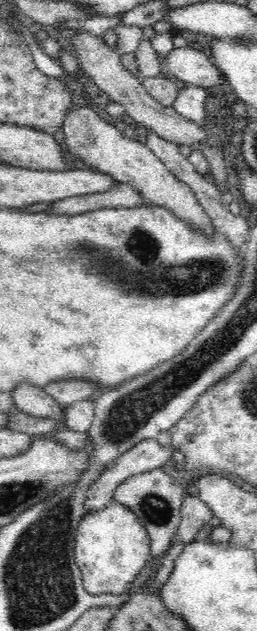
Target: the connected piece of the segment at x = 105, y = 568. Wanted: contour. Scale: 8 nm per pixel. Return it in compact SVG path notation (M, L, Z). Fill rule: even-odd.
M115 500L97 512L89 512L79 523L74 557L85 590L92 595L127 593L150 558L150 538L139 517Z

